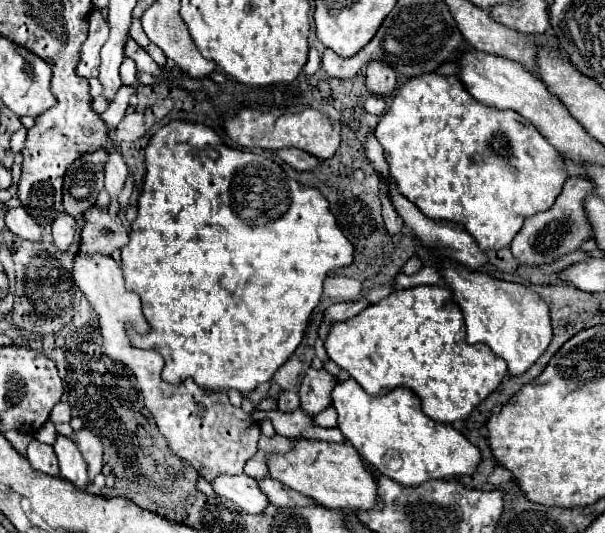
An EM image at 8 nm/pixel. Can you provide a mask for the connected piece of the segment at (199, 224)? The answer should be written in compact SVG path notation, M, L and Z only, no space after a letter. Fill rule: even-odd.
M170 122L168 126L160 128L152 136L146 148L146 178L144 178L144 188L142 188L140 202L138 202L138 216L132 222L130 242L120 250L126 288L140 296L142 312L150 326L146 334L136 334L130 326L126 326L126 330L130 332L130 344L144 348L144 350L158 350L166 362L164 380L174 386L182 384L186 378L192 378L200 388L206 388L210 392L238 390L242 396L246 396L248 392L256 390L260 384L268 382L276 374L276 370L298 348L302 334L306 330L308 318L312 310L320 303L322 282L326 274L334 268L350 266L352 250L354 250L352 244L340 232L334 216L328 210L328 200L318 190L300 186L296 180L288 178L276 162L264 156L226 146L220 140L220 136L208 126L188 124L188 122Z

